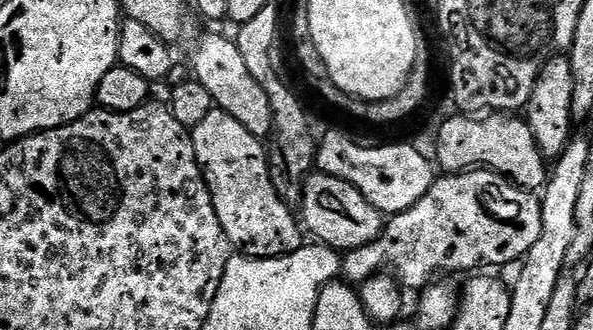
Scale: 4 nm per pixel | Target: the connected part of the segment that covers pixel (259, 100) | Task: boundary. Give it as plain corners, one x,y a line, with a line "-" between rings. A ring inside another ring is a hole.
211,33
208,37
201,38
189,65
193,70
194,80
200,81
205,91
209,91
212,102
233,115
233,119
237,119
237,123
241,123
245,131
256,135
272,132
275,116
269,95
265,95
265,87
261,87
261,83
257,83
257,79
249,75
249,67
245,67
245,59
241,59
241,51
230,36
222,37
219,33

